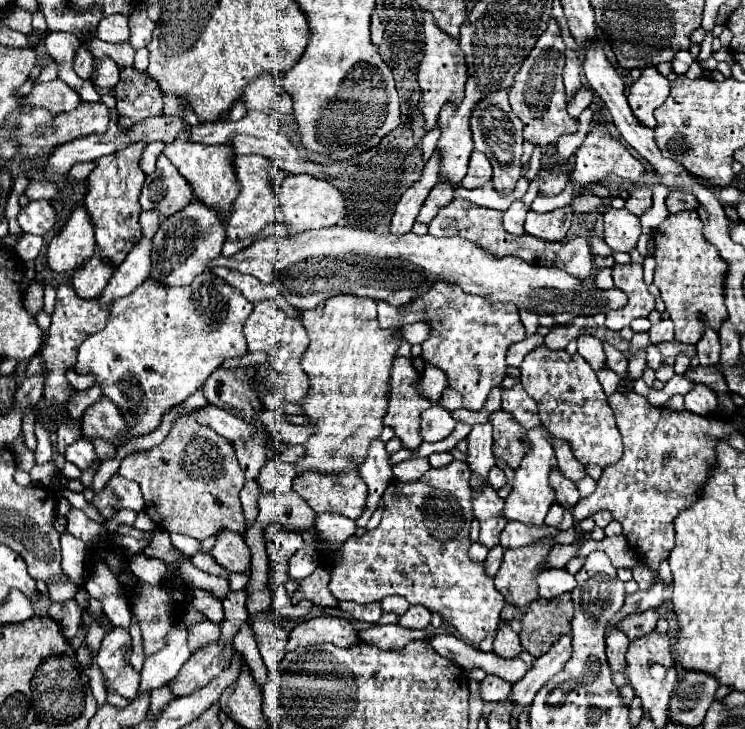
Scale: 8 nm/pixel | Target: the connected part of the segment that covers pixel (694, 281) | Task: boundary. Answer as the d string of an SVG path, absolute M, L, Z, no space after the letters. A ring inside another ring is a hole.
M696 210L669 215L651 235L655 245L655 285L665 301L667 315L675 323L675 339L681 343L697 343L703 337L703 323L719 331L719 323L727 319L723 303L723 271L727 263L719 259L719 251L703 239L703 224Z

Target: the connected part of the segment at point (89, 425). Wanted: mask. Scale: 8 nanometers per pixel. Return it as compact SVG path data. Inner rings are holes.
M101 397L97 403L85 409L83 415L83 435L87 439L103 437L107 441L113 441L117 433L125 429L125 421L119 415L119 409L115 403L107 397Z

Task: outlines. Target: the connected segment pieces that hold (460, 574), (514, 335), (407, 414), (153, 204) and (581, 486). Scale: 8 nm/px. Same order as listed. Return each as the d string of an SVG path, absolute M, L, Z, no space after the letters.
M453 461L441 469L429 469L419 481L391 483L383 497L383 519L377 529L367 531L363 537L349 537L341 551L335 553L331 571L331 593L339 601L377 603L387 595L401 595L411 605L423 605L431 613L439 613L449 625L453 625L461 639L471 645L479 645L487 635L493 635L499 627L499 613L505 605L503 595L495 589L493 579L485 575L483 563L473 563L467 557L471 547L469 527L473 521L469 467L463 461Z
M439 281L429 287L419 299L399 307L399 313L421 311L429 325L429 337L421 343L421 357L425 363L439 367L447 375L447 387L463 397L463 409L481 411L493 387L501 385L505 377L507 349L525 339L525 327L519 311L511 303L491 303L485 297L469 295L453 283Z
M397 357L391 369L391 387L389 387L389 395L387 395L387 413L383 417L383 425L391 427L395 431L395 437L401 439L403 447L409 451L419 449L421 445L421 435L419 435L419 415L429 409L429 401L419 397L419 381L421 375L413 369L411 361L405 357Z
M159 155L157 169L145 177L139 203L147 211L157 211L161 217L171 217L193 201L189 183L179 175L177 167L165 155Z
M585 475L585 479L577 483L577 489L579 489L581 497L589 497L595 491L595 487L597 487L597 481L593 477L589 477L589 475Z

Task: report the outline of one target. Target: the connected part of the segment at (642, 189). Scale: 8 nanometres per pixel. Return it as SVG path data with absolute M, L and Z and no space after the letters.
M633 185L629 187L629 197L625 201L625 207L641 217L651 207L651 187L649 185Z

